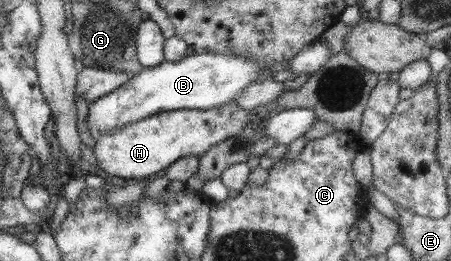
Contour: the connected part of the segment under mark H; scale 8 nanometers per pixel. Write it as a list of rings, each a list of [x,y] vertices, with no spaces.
[[[229,100],[216,108],[206,110],[164,111],[147,116],[121,128],[113,128],[95,139],[92,148],[97,165],[104,173],[116,179],[147,181],[152,174],[170,166],[184,156],[202,157],[212,146],[237,136],[249,126],[255,112],[244,110]]]

